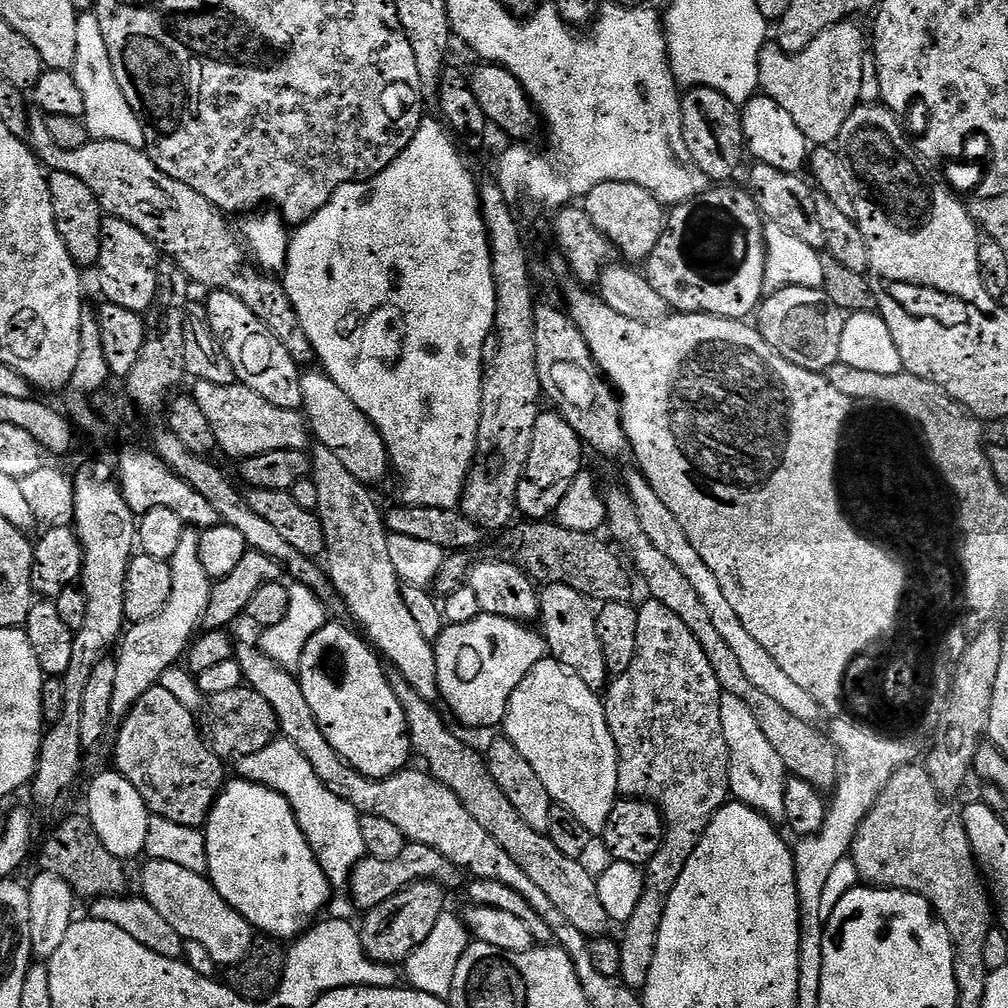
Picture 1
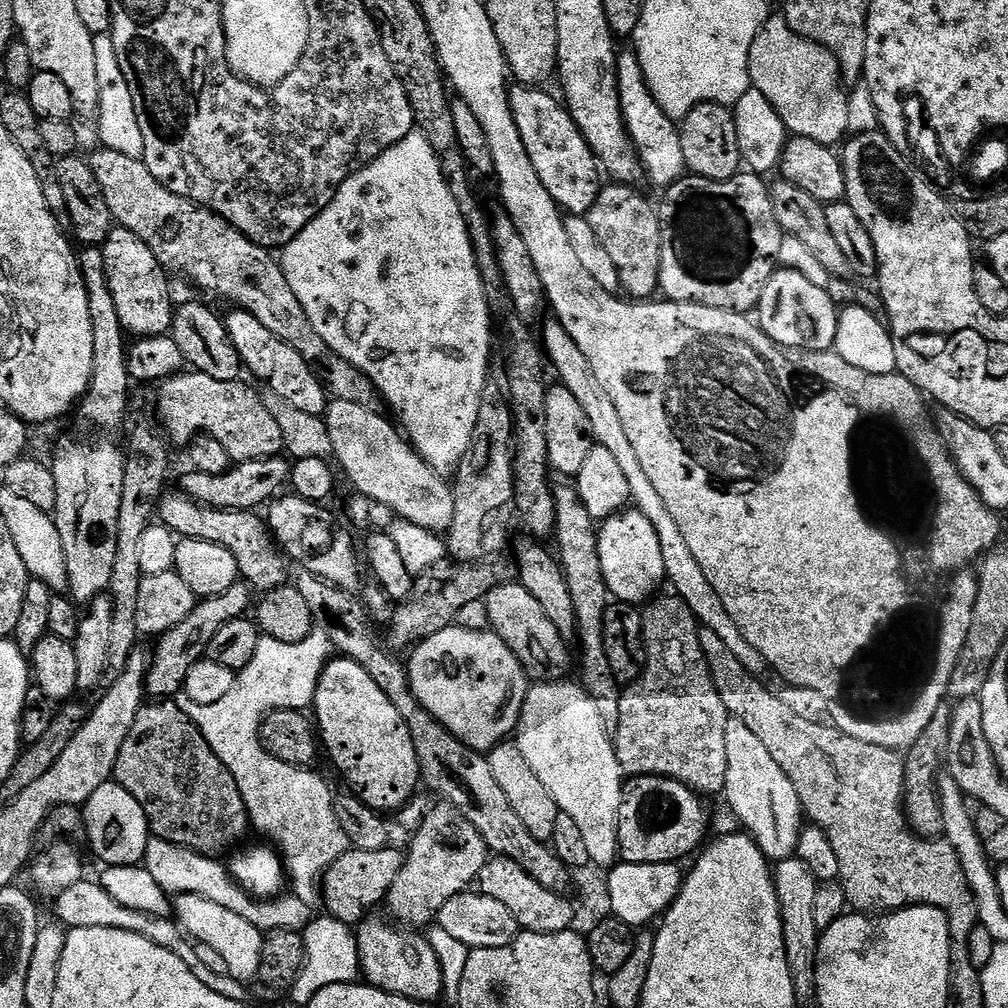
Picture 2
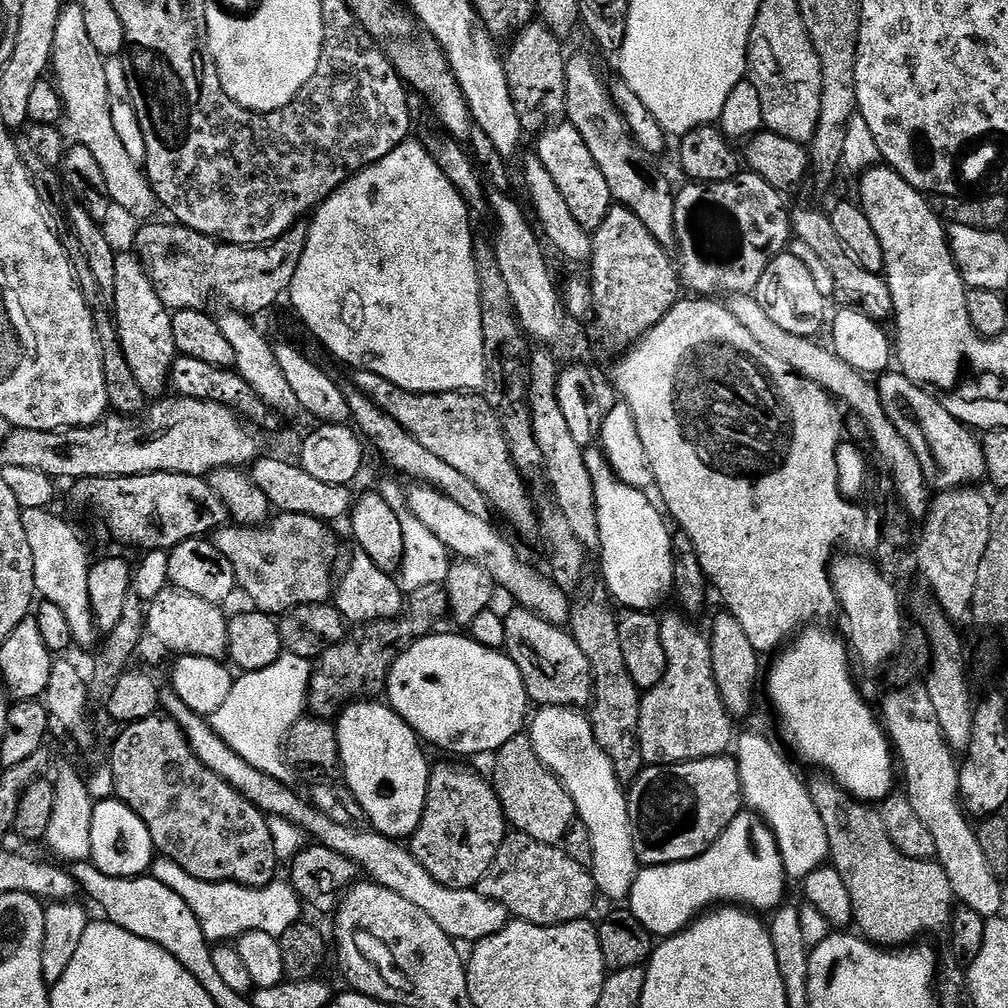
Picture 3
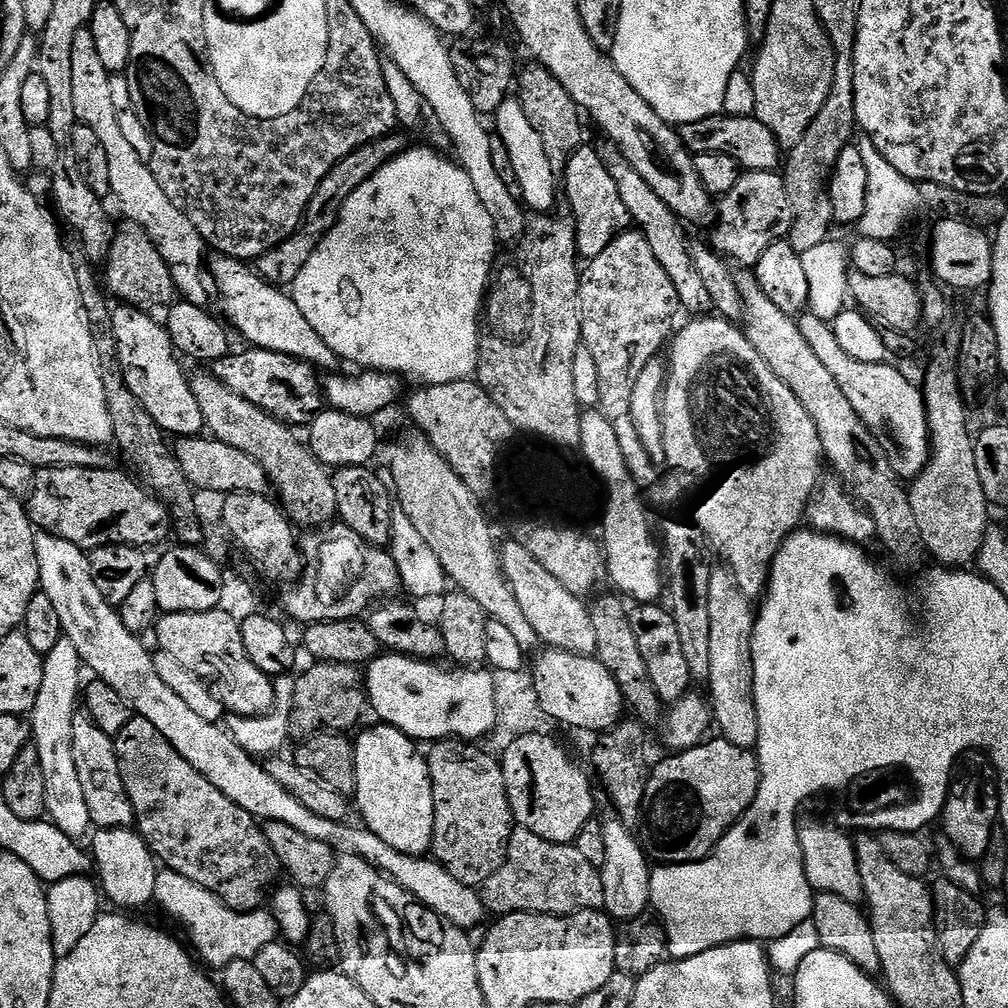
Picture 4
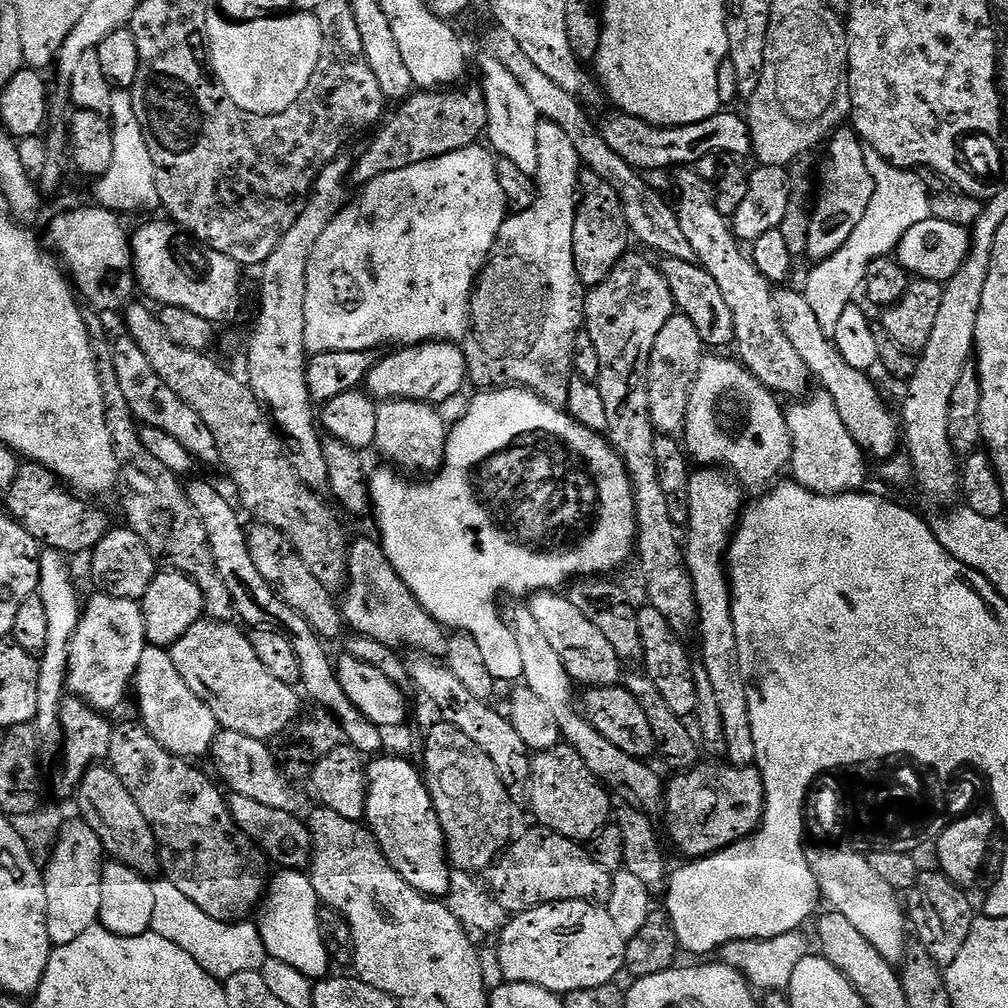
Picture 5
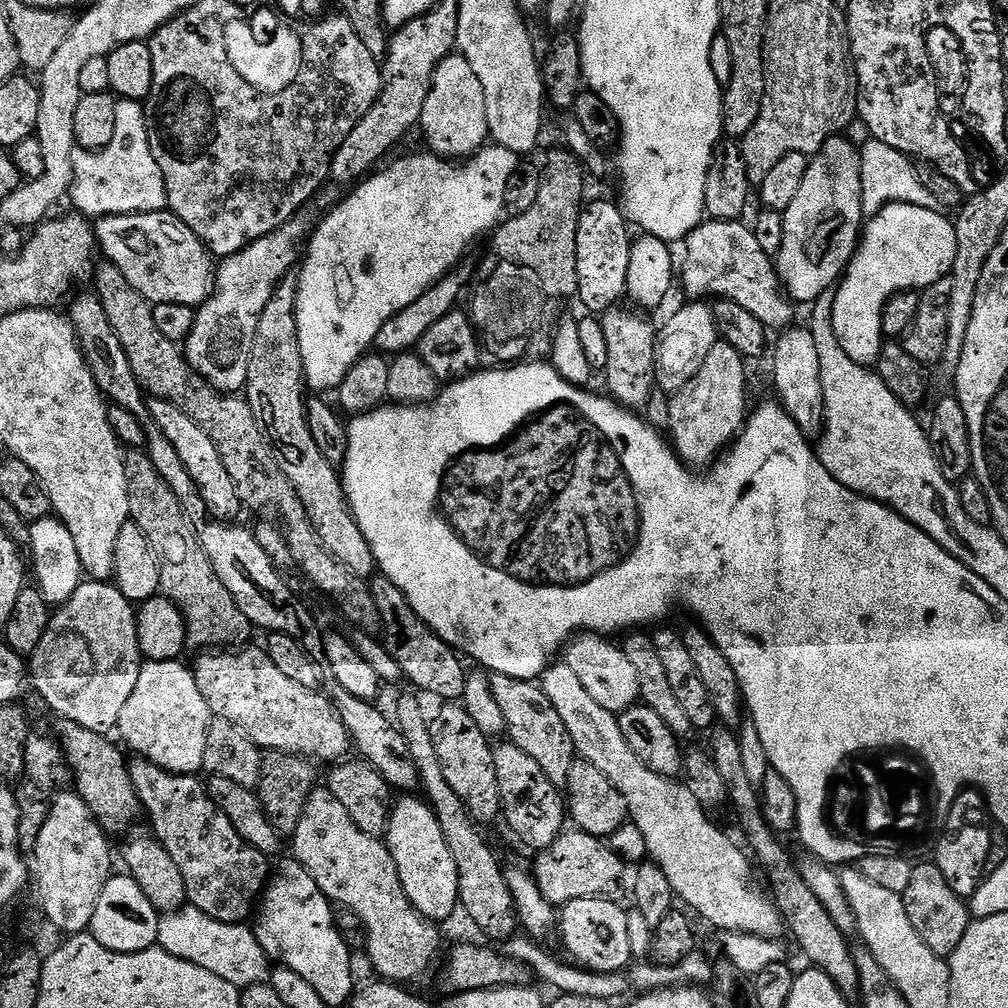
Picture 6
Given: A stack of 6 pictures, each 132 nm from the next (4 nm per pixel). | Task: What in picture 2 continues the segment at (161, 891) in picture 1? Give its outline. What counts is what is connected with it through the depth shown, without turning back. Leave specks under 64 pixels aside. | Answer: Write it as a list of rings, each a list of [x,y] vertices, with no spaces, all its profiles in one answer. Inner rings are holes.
[[[190,893],[175,897],[174,920],[193,941],[218,950],[218,954],[226,962],[229,975],[243,982],[255,981],[262,966],[265,937],[263,931],[226,907]]]

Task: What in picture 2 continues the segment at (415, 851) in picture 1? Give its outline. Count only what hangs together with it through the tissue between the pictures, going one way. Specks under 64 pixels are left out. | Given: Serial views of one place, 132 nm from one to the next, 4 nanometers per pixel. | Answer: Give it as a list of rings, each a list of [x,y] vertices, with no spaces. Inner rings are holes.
[[[389,846],[382,850],[358,850],[349,847],[348,851],[338,857],[328,869],[323,872],[322,877],[322,904],[326,907],[327,915],[332,916],[336,920],[349,926],[356,926],[361,923],[369,915],[371,908],[376,908],[385,903],[388,899],[388,891],[390,886],[394,886],[394,878],[398,878],[398,874],[404,865],[405,853],[400,852],[395,846]]]

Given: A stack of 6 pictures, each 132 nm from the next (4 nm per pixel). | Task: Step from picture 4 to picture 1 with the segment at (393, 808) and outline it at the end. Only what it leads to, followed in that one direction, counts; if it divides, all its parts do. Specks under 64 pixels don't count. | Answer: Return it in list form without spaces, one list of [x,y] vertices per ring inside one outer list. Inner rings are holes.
[[[333,622],[324,624],[305,646],[298,679],[310,710],[314,710],[314,718],[318,718],[318,726],[322,726],[322,734],[326,734],[326,742],[364,776],[384,780],[409,767],[408,723],[394,690],[388,685],[381,657],[352,628]]]

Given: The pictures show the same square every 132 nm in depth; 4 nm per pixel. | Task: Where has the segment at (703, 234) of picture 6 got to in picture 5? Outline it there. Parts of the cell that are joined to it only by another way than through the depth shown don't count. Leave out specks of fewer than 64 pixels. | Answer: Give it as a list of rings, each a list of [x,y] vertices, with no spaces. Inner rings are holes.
[[[780,290],[776,292],[776,309],[780,311],[780,321],[786,330],[786,336],[790,338],[790,342],[794,342],[794,350],[798,350],[798,354],[802,357],[802,362],[806,362],[809,373],[813,377],[820,379],[819,384],[823,391],[828,392],[829,396],[834,400],[838,408],[838,413],[842,416],[846,430],[853,436],[857,446],[862,448],[865,453],[871,457],[877,456],[880,462],[887,462],[897,455],[896,447],[902,444],[902,420],[899,415],[896,416],[890,409],[884,405],[884,396],[876,389],[876,384],[871,380],[868,372],[859,372],[854,366],[850,366],[850,362],[846,362],[846,358],[842,358],[842,354],[836,349],[835,339],[831,335],[823,332],[822,325],[818,322],[818,314],[814,314],[814,306],[810,306],[810,302],[806,302],[803,291],[784,292],[788,290]]]

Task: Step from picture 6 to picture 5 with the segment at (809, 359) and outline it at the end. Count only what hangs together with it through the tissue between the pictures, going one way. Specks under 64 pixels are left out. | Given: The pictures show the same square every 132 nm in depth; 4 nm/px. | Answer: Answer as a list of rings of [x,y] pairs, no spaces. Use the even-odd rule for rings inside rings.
[[[823,390],[817,392],[808,402],[798,400],[785,409],[792,436],[791,475],[794,474],[793,479],[804,488],[826,496],[861,491],[868,476],[866,454],[846,430],[832,397]]]

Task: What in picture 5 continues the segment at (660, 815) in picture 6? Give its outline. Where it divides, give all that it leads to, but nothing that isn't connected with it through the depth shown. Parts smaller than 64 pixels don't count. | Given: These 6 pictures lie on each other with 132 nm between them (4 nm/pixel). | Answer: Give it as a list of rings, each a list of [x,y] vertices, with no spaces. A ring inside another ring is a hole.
[[[531,607],[512,608],[509,612],[507,609],[506,619],[508,627],[512,630],[514,637],[517,638],[518,650],[522,653],[523,683],[530,690],[534,690],[534,694],[541,696],[550,706],[550,710],[554,710],[554,715],[558,717],[558,726],[563,743],[580,755],[582,762],[586,762],[588,769],[600,781],[609,782],[608,780],[613,780],[614,783],[628,788],[629,794],[637,800],[633,801],[641,809],[659,809],[666,791],[665,781],[663,779],[660,781],[659,774],[648,765],[651,763],[618,750],[618,746],[614,746],[614,742],[604,738],[592,725],[591,720],[584,715],[583,711],[578,710],[578,692],[576,696],[575,690],[577,691],[577,689],[574,687],[572,675],[566,670],[562,658],[558,658],[554,646],[550,646],[550,641],[547,640],[542,626],[538,626],[538,618],[534,618]]]

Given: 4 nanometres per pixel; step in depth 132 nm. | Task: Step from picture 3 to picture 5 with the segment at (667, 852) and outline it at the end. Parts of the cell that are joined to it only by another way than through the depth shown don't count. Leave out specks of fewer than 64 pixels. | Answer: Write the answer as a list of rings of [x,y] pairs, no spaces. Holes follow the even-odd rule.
[[[700,762],[695,767],[673,776],[673,780],[669,779],[666,784],[662,812],[668,815],[669,838],[676,843],[678,851],[688,855],[685,857],[703,858],[714,852],[721,852],[759,828],[764,818],[764,779],[759,768],[731,762],[725,764]]]

